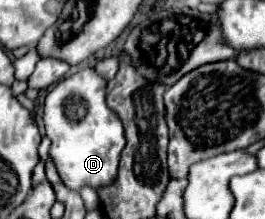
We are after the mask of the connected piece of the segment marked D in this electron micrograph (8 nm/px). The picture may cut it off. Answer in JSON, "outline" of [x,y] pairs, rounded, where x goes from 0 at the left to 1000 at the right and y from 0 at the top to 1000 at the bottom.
{"outline":[[[309,311],[302,329],[226,365],[174,438],[166,475],[166,575],[174,575],[174,621],[189,630],[189,721],[242,831],[249,858],[302,877],[302,858],[340,849],[355,868],[415,849],[430,813],[445,804],[445,740],[453,740],[453,694],[468,676],[468,575],[445,521],[408,493],[400,475],[400,365],[370,347],[355,311]]]}

